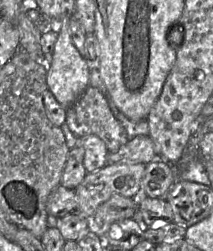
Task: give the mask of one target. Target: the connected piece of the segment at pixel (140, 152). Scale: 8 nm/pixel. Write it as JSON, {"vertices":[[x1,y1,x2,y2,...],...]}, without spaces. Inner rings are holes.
{"vertices":[[138,135,129,139,118,151,109,152,107,164,147,164,152,160,162,160,156,153,155,145,149,135]]}

